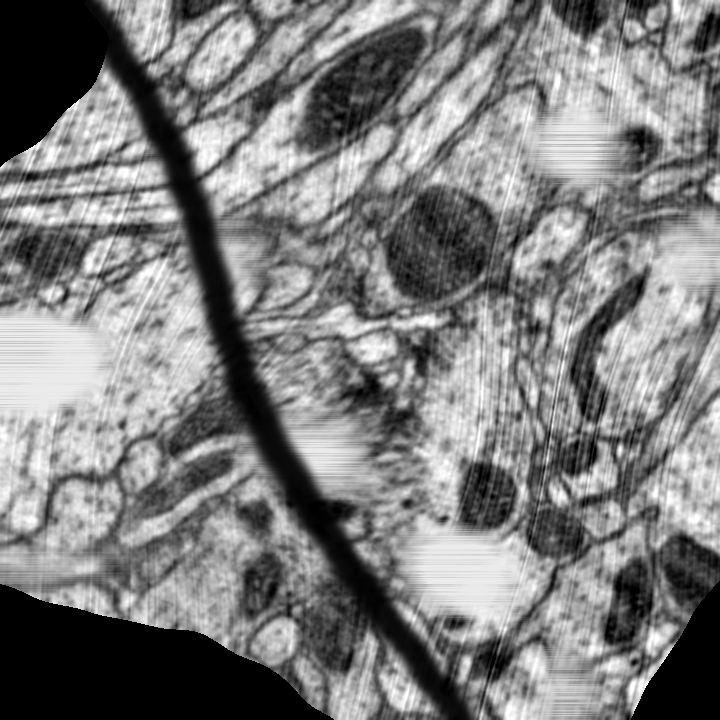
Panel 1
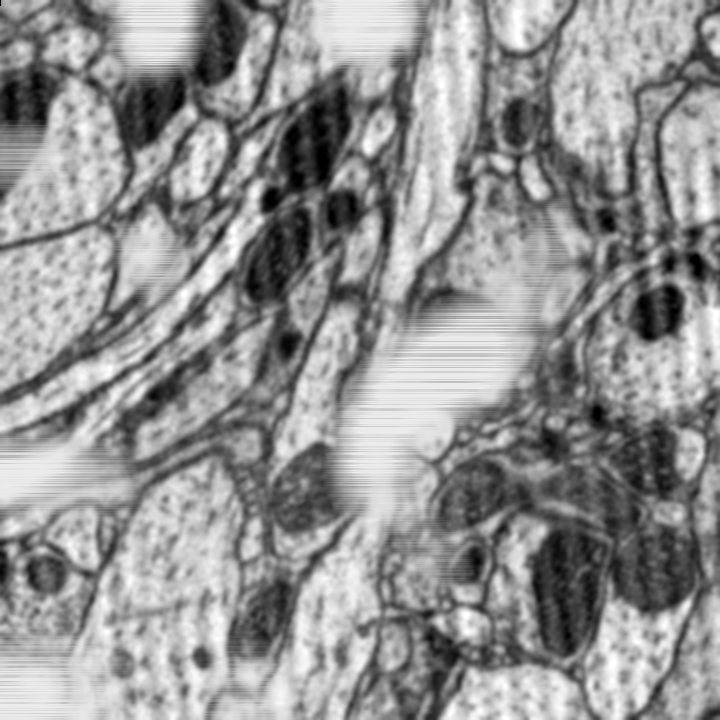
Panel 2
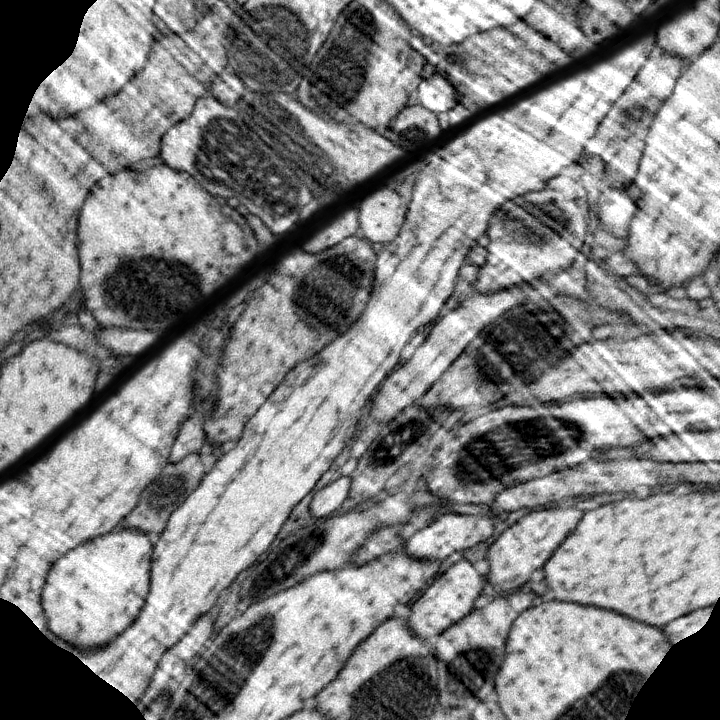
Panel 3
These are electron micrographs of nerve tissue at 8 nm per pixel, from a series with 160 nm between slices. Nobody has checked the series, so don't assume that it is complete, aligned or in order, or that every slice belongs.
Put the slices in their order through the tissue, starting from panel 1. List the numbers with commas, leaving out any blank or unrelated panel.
1, 2, 3

